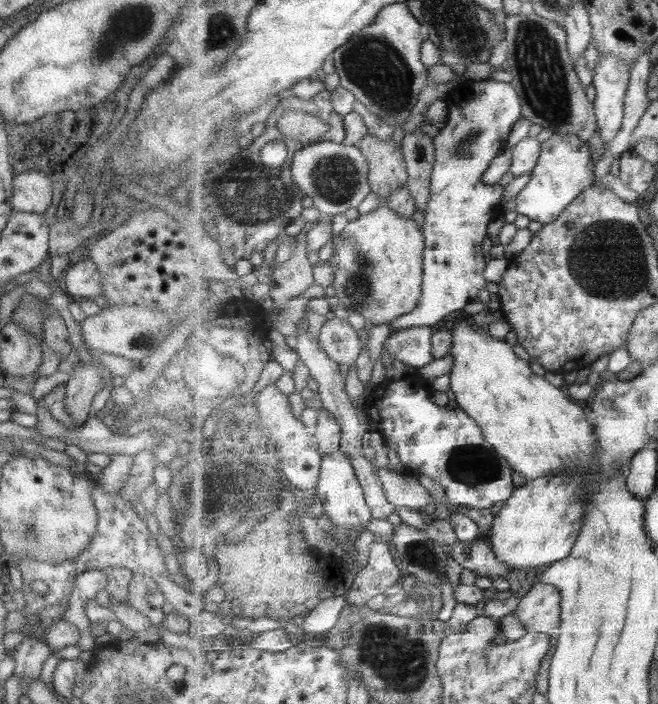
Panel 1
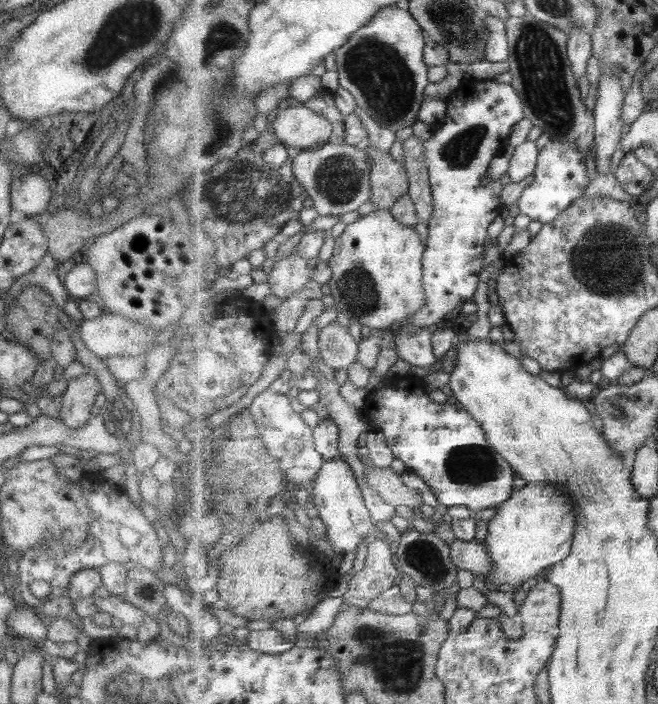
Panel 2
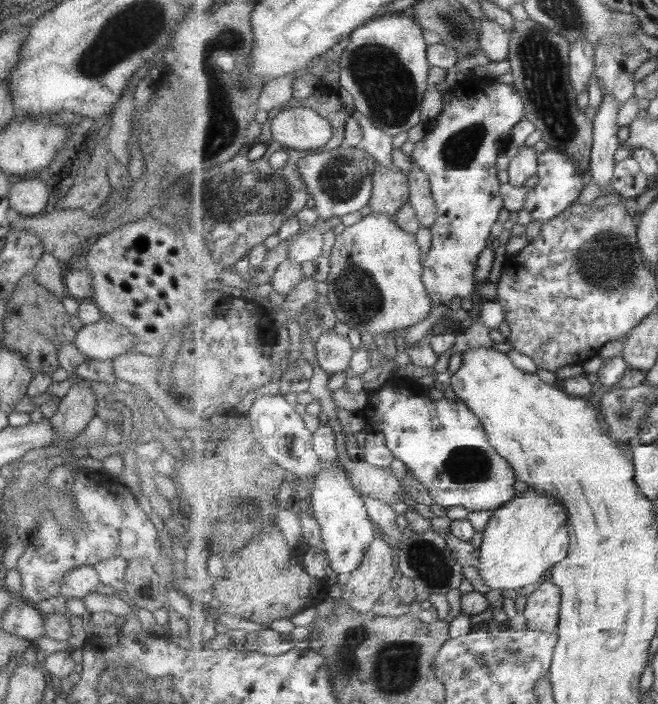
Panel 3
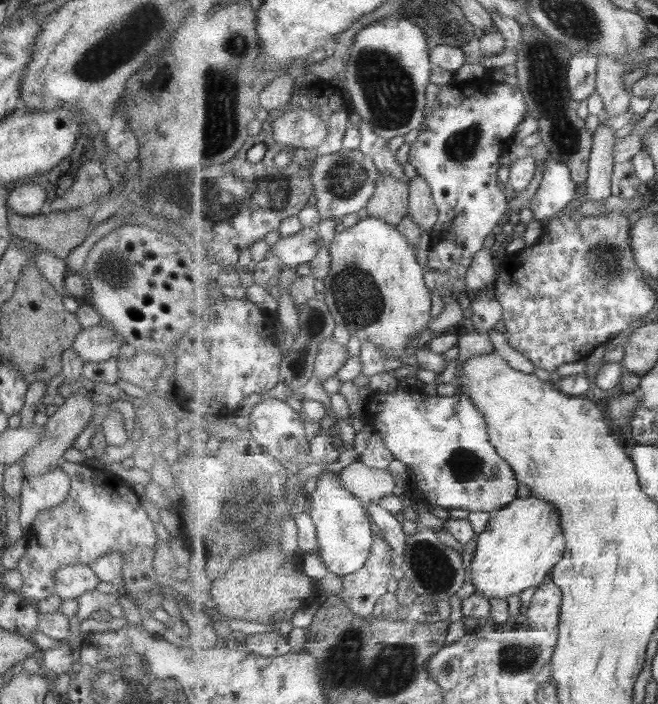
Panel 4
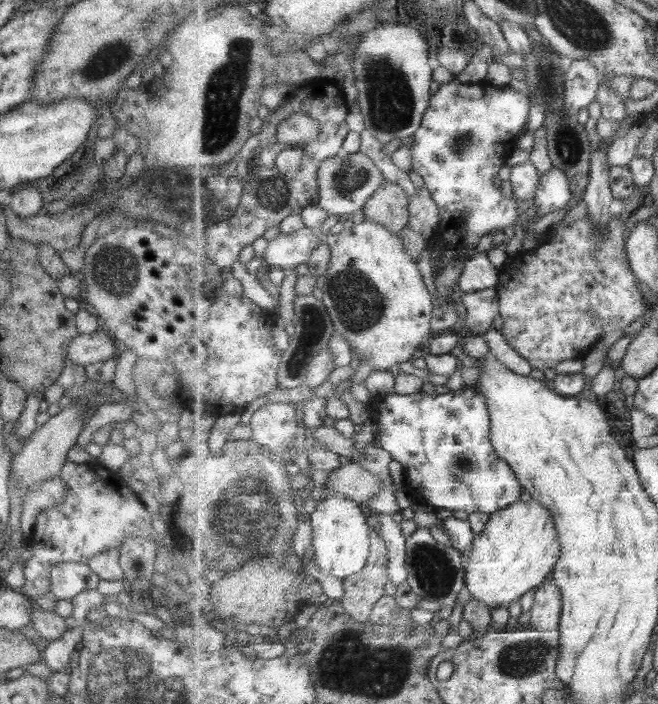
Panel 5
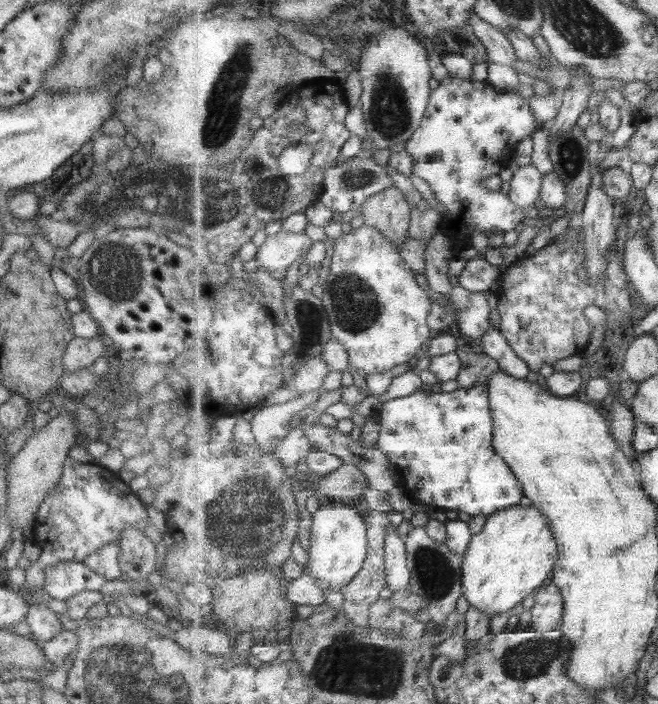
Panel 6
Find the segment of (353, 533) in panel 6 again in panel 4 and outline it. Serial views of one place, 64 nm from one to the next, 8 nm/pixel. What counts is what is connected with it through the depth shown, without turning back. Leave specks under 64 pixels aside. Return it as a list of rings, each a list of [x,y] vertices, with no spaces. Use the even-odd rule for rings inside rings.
[[[328,471],[319,476],[310,501],[312,510],[309,514],[318,532],[319,547],[322,547],[318,553],[325,567],[340,578],[361,570],[375,539],[367,506],[343,486],[339,474]]]

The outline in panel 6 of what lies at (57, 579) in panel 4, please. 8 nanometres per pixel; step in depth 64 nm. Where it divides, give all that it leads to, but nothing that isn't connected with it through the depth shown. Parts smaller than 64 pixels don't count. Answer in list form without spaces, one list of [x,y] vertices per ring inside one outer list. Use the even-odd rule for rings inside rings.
[[[72,560],[59,561],[45,567],[45,569],[43,569],[43,576],[45,576],[45,581],[43,581],[41,592],[57,600],[65,600],[77,594],[77,592],[81,592],[81,590],[99,591],[106,581],[103,576],[93,572],[91,568],[85,566],[82,562]]]

